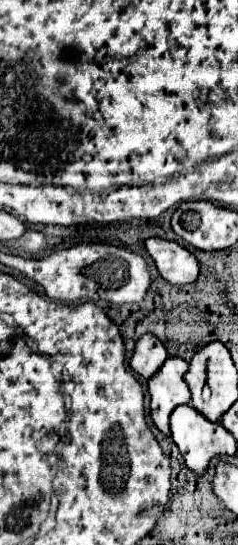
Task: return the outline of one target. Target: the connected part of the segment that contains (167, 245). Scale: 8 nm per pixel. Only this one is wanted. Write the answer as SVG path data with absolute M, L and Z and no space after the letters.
M160 237L146 239L146 251L154 259L158 273L172 285L186 285L198 277L196 257L178 245L176 241L164 241Z

